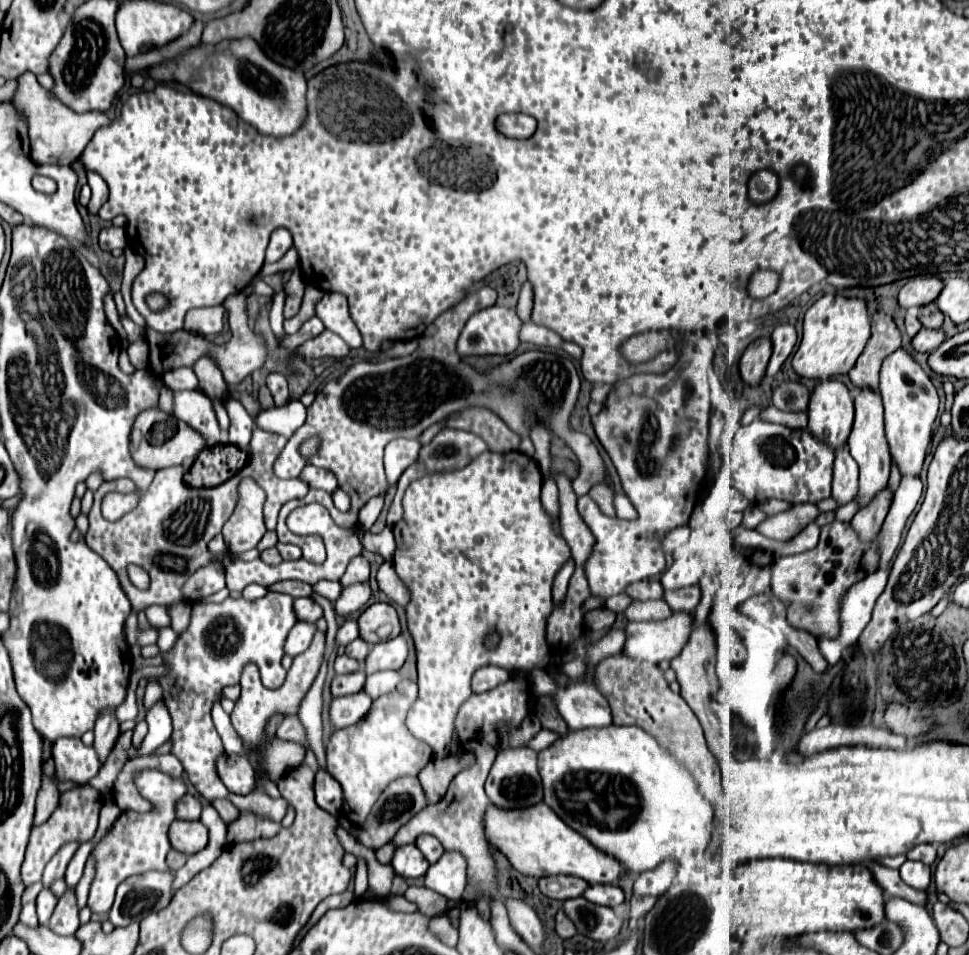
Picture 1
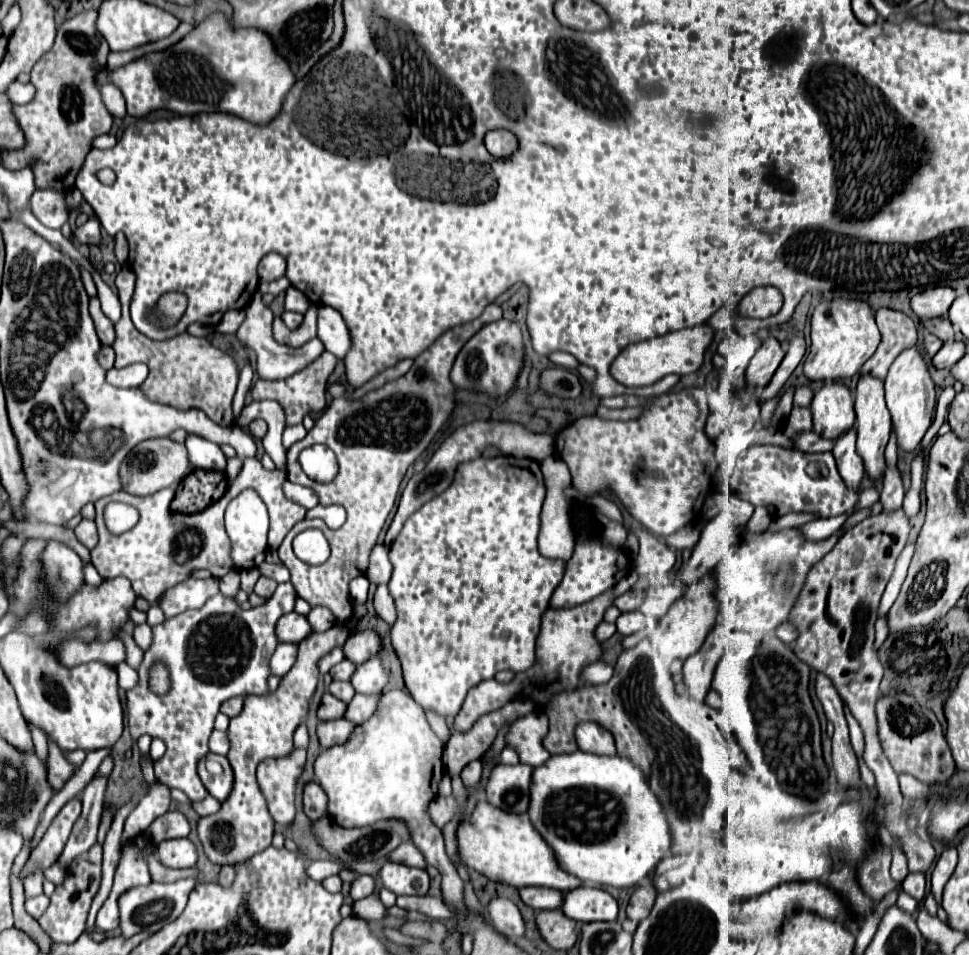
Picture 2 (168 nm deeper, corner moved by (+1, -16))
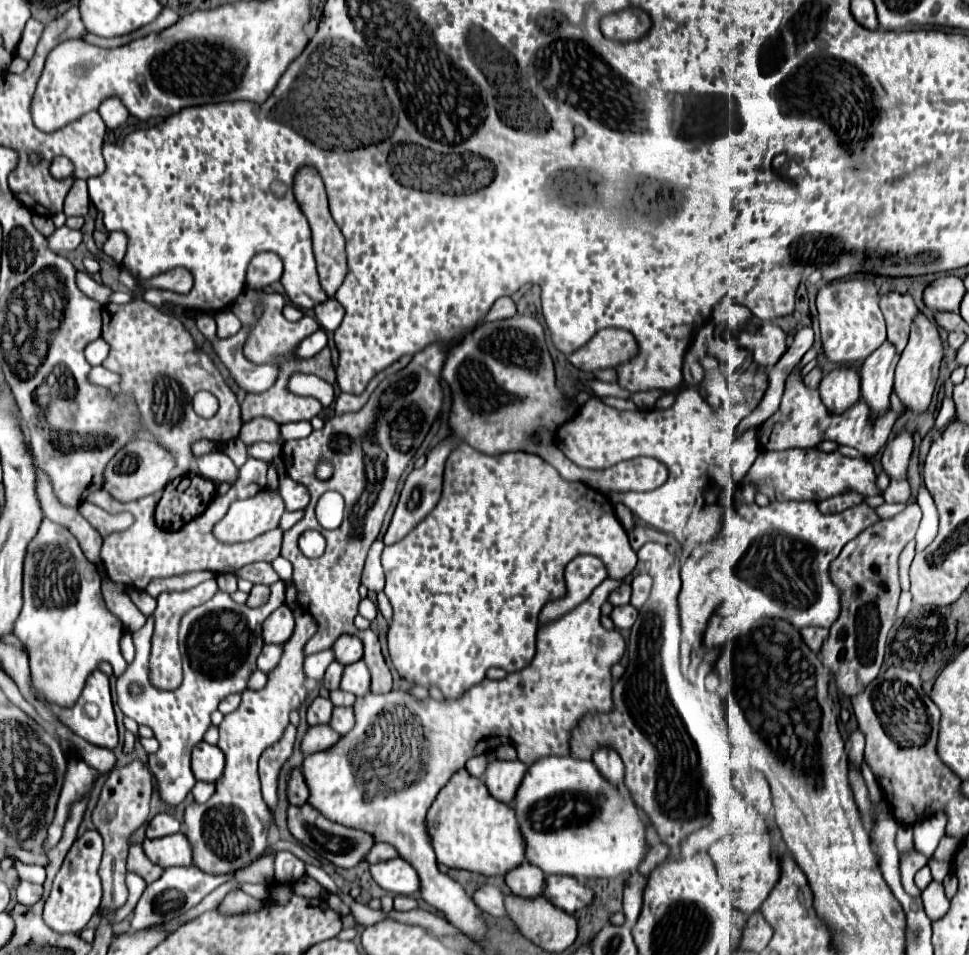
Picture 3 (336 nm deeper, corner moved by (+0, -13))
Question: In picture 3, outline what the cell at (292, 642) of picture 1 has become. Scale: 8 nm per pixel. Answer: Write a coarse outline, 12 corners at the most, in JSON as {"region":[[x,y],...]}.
{"region":[[265,645],[257,669],[269,673],[281,659],[281,645]]}

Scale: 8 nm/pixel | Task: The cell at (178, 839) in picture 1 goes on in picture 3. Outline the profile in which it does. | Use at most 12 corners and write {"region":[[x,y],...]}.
{"region":[[183,833],[143,839],[147,857],[163,869],[191,865]]}

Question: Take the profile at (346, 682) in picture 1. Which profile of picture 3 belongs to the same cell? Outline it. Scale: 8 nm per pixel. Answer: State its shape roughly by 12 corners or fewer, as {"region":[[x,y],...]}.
{"region":[[317,697],[307,709],[309,725],[325,725],[333,703]]}

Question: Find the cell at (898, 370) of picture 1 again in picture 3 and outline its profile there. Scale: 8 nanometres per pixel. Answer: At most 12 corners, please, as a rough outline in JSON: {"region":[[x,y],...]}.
{"region":[[917,311],[895,371],[907,409],[929,407],[943,343]]}

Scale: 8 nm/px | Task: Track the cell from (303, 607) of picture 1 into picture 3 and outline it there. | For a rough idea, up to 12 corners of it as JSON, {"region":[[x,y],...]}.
{"region":[[281,605],[263,623],[263,641],[283,645],[295,621]]}

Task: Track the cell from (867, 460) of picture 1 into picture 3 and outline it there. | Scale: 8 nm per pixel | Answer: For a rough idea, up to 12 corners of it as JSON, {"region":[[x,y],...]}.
{"region":[[885,341],[861,367],[861,399],[889,407],[899,353]]}

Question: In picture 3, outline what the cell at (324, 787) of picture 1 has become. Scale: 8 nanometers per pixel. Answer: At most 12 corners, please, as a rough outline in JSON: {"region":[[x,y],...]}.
{"region":[[293,769],[287,781],[287,799],[291,805],[305,805],[305,779]]}

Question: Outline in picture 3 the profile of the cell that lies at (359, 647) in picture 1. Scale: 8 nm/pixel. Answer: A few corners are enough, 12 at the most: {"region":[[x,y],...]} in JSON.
{"region":[[333,661],[323,677],[327,691],[337,689],[343,665]]}

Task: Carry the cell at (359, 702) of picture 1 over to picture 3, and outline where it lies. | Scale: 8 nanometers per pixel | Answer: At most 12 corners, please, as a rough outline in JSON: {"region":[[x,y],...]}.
{"region":[[329,725],[307,729],[303,755],[325,751],[339,735]]}

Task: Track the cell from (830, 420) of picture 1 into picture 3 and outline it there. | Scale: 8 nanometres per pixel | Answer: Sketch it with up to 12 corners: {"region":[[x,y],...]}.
{"region":[[853,367],[827,373],[821,399],[833,413],[843,413],[859,393]]}

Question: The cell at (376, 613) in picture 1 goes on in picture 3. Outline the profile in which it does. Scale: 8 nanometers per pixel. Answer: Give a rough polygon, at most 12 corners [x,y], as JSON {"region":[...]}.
{"region":[[341,635],[331,649],[335,661],[351,665],[363,657],[353,635]]}

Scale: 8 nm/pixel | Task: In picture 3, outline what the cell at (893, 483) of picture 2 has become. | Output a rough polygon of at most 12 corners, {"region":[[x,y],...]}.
{"region":[[901,431],[883,453],[891,479],[905,479],[913,433]]}

